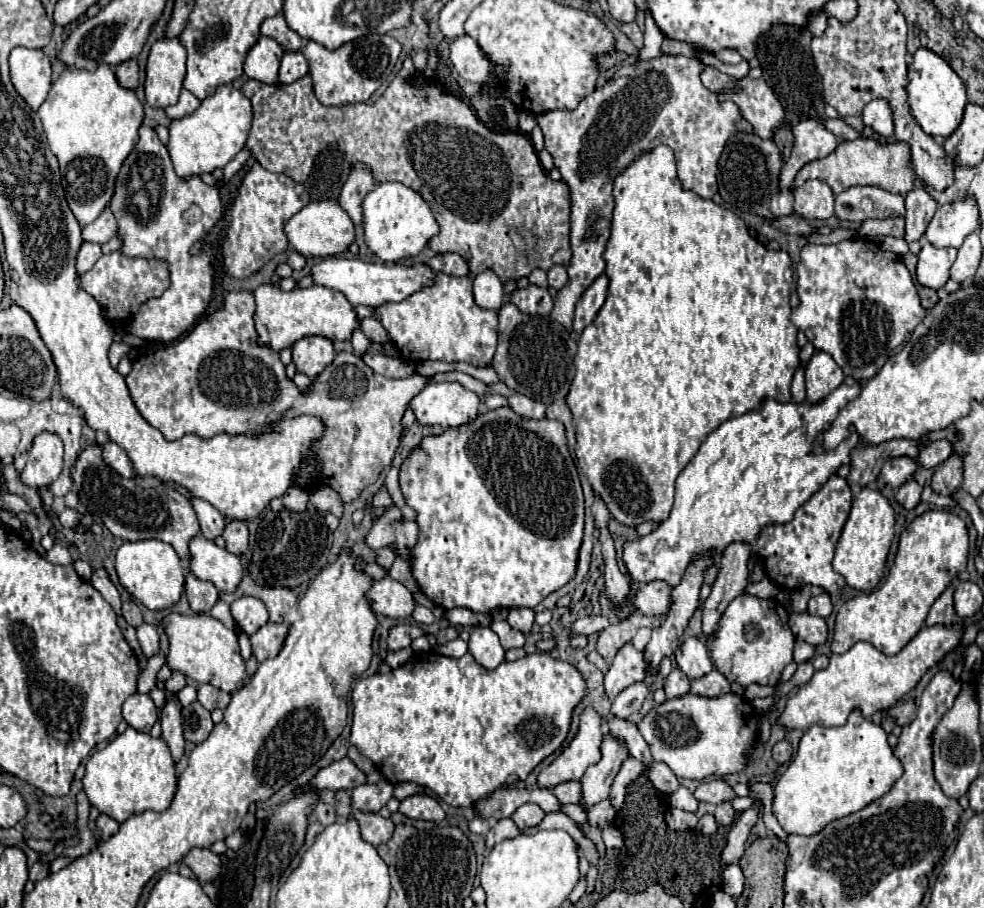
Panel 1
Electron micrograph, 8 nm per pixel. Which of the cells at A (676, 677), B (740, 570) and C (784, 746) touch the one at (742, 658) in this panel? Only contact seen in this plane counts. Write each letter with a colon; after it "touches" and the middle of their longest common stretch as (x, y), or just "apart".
A: apart
B: touches (722, 615)
C: apart

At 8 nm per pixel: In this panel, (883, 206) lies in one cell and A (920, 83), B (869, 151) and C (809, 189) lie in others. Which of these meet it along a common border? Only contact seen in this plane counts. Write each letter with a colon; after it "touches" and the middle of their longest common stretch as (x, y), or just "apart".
A: apart
B: touches (871, 184)
C: touches (834, 204)

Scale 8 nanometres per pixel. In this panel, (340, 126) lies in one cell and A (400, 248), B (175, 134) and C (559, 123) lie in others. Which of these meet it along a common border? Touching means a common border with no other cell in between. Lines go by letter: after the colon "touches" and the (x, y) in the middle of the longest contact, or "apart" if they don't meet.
A: touches (423, 199)
B: touches (252, 112)
C: touches (569, 220)

